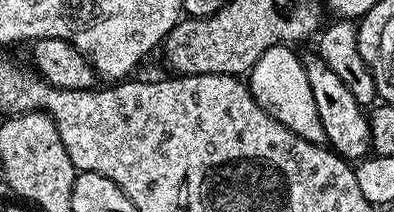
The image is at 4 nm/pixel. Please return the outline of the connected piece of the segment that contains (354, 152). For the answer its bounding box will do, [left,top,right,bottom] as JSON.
[303,54,372,161]

